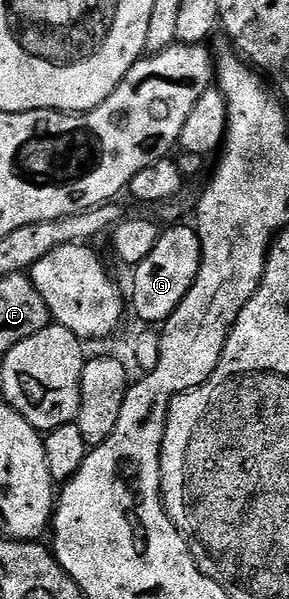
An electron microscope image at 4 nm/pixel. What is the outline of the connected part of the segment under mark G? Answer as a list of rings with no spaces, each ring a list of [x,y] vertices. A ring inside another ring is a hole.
[[[173,224],[160,234],[158,243],[154,243],[154,251],[142,263],[135,266],[132,277],[132,297],[130,293],[130,309],[136,312],[144,325],[156,327],[168,320],[176,310],[178,303],[186,299],[200,266],[200,236],[191,224]]]

